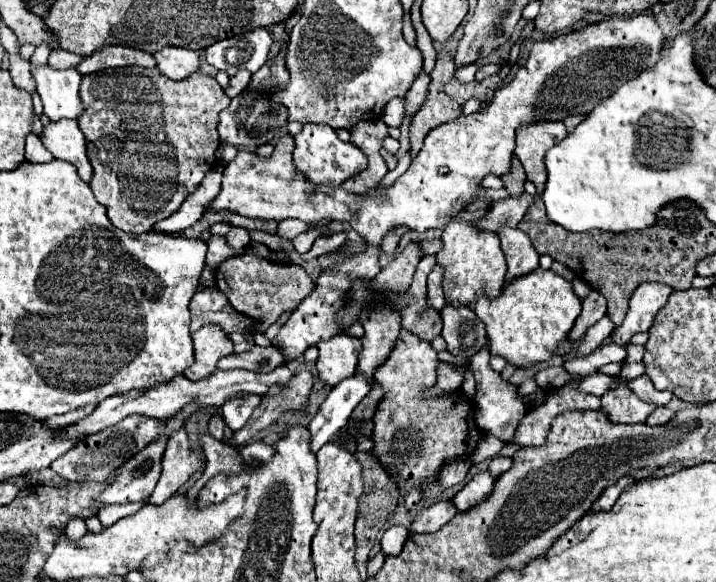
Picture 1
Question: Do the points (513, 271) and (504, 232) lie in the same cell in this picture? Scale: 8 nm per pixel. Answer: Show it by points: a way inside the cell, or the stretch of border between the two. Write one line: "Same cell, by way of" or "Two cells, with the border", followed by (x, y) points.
Same cell, by way of (512, 268), (518, 256)

